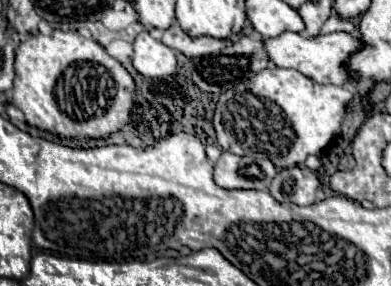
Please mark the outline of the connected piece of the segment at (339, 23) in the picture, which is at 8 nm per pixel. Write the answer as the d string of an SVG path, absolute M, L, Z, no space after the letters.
M330 17L324 23L324 26L321 28L318 35L329 34L338 31L344 31L353 36L357 36L358 33L352 23L334 17Z

